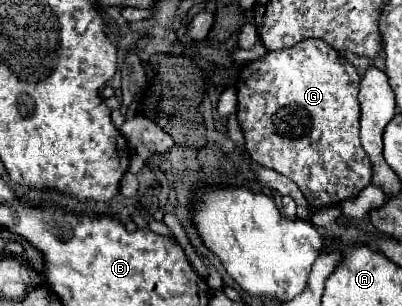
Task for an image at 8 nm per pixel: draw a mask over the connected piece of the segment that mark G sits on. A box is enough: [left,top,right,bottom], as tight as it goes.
[238,39,372,209]

